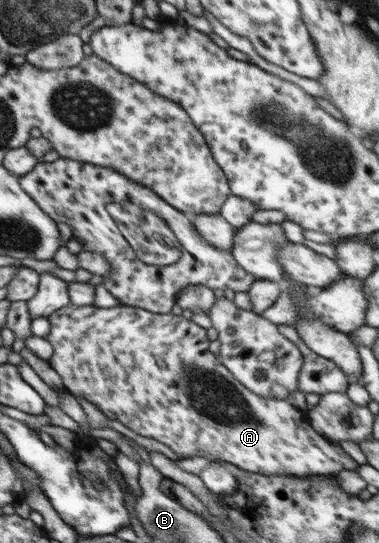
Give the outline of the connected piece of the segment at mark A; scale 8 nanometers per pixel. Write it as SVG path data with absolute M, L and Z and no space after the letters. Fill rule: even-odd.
M66 305L53 312L47 319L50 322L50 331L44 338L51 347L51 355L48 363L53 372L60 376L63 386L66 390L86 400L92 402L106 415L109 420L118 420L122 422L126 428L130 428L132 432L146 436L146 438L154 438L162 444L169 446L174 452L191 458L194 456L214 456L217 460L230 462L242 470L250 473L258 473L263 475L294 475L296 477L306 477L312 474L332 474L341 470L356 471L358 464L347 452L343 450L340 443L331 442L327 438L318 434L312 425L306 413L301 412L294 407L288 400L277 398L264 398L259 394L252 392L246 388L238 379L228 371L228 368L219 361L219 358L209 350L210 340L207 335L207 329L197 325L195 322L183 317L182 315L156 314L149 310L136 308L134 306L120 305L112 308L97 307L92 305L78 306Z

